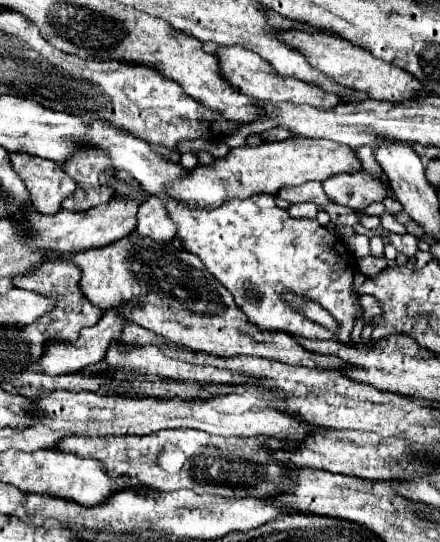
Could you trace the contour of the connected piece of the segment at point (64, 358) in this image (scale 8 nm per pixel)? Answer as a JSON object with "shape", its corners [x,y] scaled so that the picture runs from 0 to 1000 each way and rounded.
{"shape":[[[239,574],[220,600],[184,607],[184,618],[170,633],[116,633],[116,637],[107,637],[107,644],[102,644],[98,659],[89,662],[84,677],[89,677],[89,685],[98,685],[107,692],[143,692],[143,688],[175,688],[175,685],[184,685],[202,673],[216,673],[239,659],[243,640],[275,618],[275,607],[280,607],[275,577]]]}

